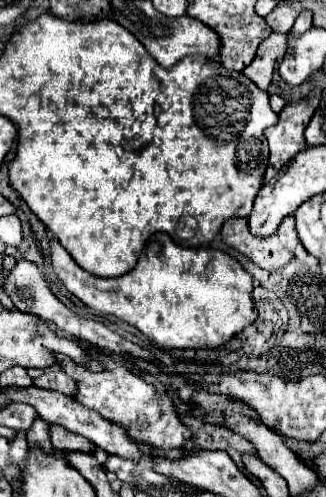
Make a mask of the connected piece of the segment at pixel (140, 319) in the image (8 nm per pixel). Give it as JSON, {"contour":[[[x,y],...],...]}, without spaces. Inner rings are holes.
{"contour":[[[159,232],[149,238],[149,244],[141,252],[137,266],[117,278],[99,278],[81,270],[69,252],[53,238],[51,240],[53,270],[57,278],[91,310],[113,314],[127,324],[139,328],[149,340],[163,348],[217,348],[245,330],[257,318],[257,308],[253,302],[253,280],[251,274],[229,254],[213,248],[183,248],[177,246],[169,234]]]}

